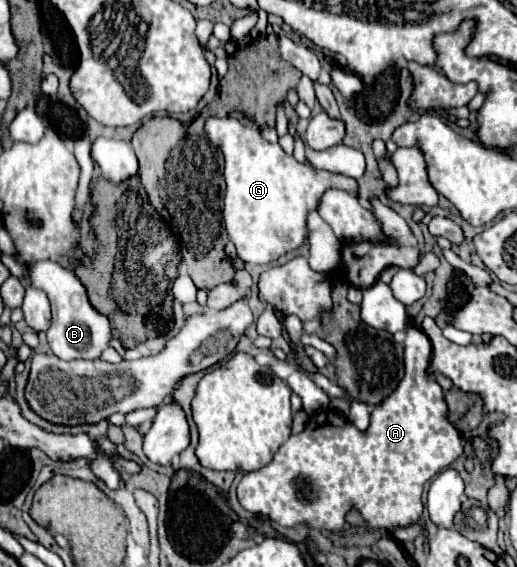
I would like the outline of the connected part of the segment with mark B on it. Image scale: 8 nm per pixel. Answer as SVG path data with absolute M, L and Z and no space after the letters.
M38 261L30 269L30 281L34 287L42 289L52 307L52 325L48 329L48 345L52 353L64 361L70 359L100 359L102 353L110 347L112 329L106 315L96 311L86 295L82 281L62 265L54 261Z

